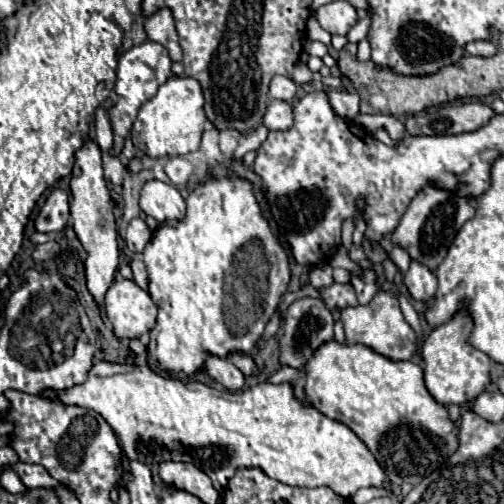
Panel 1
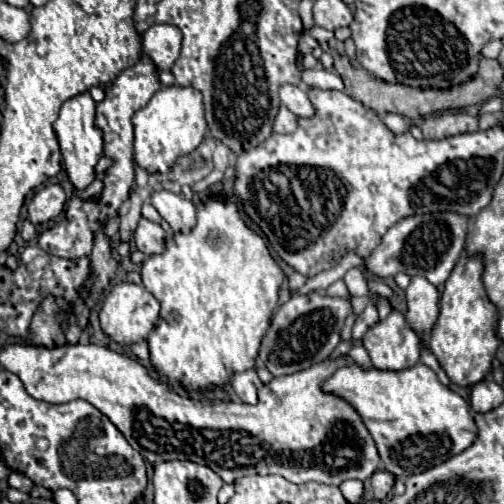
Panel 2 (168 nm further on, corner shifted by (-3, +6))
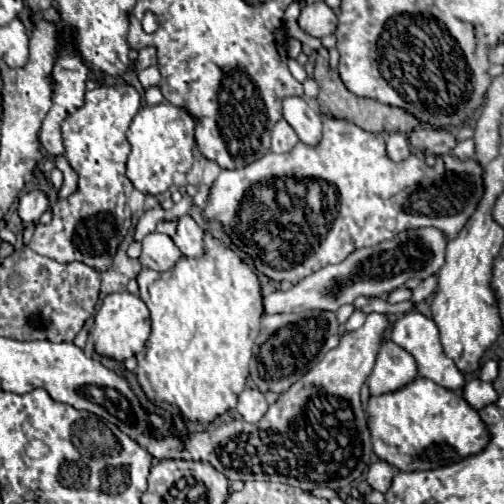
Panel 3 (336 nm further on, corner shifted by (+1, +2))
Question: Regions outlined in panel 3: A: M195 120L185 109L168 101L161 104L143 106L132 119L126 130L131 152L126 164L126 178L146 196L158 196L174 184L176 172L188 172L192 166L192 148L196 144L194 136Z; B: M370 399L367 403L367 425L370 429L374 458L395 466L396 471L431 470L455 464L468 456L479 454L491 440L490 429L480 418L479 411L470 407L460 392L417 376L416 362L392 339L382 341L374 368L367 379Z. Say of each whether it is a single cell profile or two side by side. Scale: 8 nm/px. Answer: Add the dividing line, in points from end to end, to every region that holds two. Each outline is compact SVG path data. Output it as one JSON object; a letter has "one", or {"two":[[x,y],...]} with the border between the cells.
{"A":"one","B":{"two":[[417,377],[393,392],[372,395],[370,397]]}}

